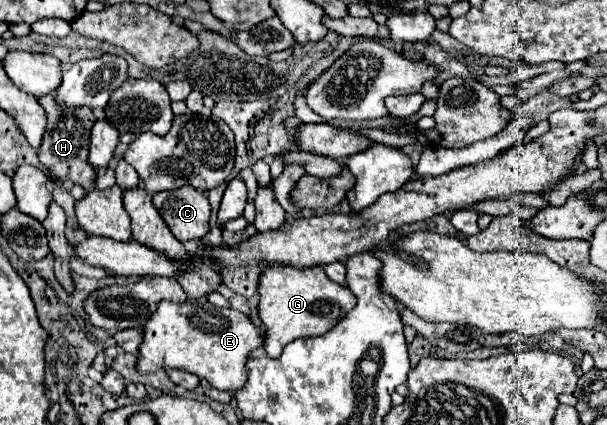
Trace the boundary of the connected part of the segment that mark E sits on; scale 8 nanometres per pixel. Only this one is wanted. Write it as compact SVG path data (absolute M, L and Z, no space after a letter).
M161 300L157 310L141 328L141 344L137 352L137 372L149 374L157 370L185 370L205 378L213 388L235 392L245 380L245 362L251 352L263 344L263 330L253 326L251 320L233 308L217 308L213 304L173 304Z

